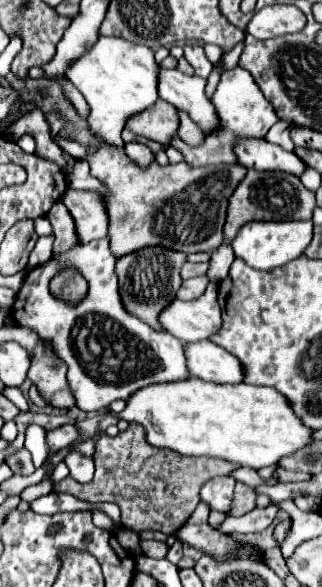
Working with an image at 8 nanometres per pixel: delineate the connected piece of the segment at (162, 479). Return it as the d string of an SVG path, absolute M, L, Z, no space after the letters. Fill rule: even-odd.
M130 424L126 432L110 438L102 434L96 442L96 474L90 484L74 482L66 478L54 486L54 494L66 492L84 502L114 502L122 510L122 524L132 530L160 530L174 534L192 516L198 500L200 486L216 474L230 474L238 468L232 462L214 458L192 458L176 454L174 450L160 450L148 446L144 440L144 428Z

